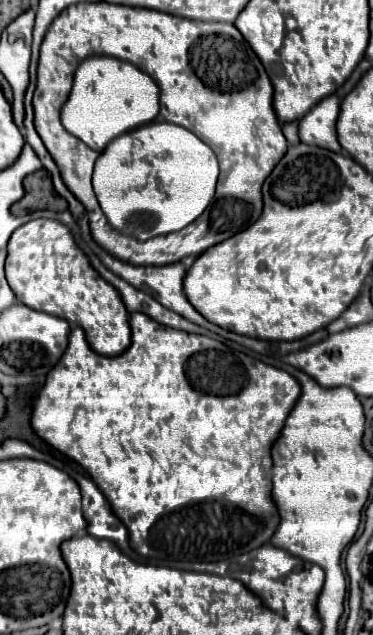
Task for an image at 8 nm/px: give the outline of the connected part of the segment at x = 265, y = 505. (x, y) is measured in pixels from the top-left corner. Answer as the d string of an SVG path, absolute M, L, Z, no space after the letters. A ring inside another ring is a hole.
M131 313L129 323L131 323L131 345L125 353L117 357L103 357L93 353L85 341L85 333L77 325L71 327L69 345L61 355L57 369L49 373L39 397L33 403L33 411L31 411L33 431L49 447L67 455L87 471L93 483L105 493L105 499L109 501L113 513L117 513L121 523L127 525L129 545L143 557L163 559L163 561L221 561L269 543L269 539L273 537L279 525L277 507L269 495L271 467L273 467L271 445L279 437L279 431L285 425L289 411L299 399L301 393L299 383L289 373L265 365L249 355L239 353L237 357L227 345L215 339L193 335L193 333L181 333L177 329L165 329L165 325L157 325L153 319L145 317L145 313Z

